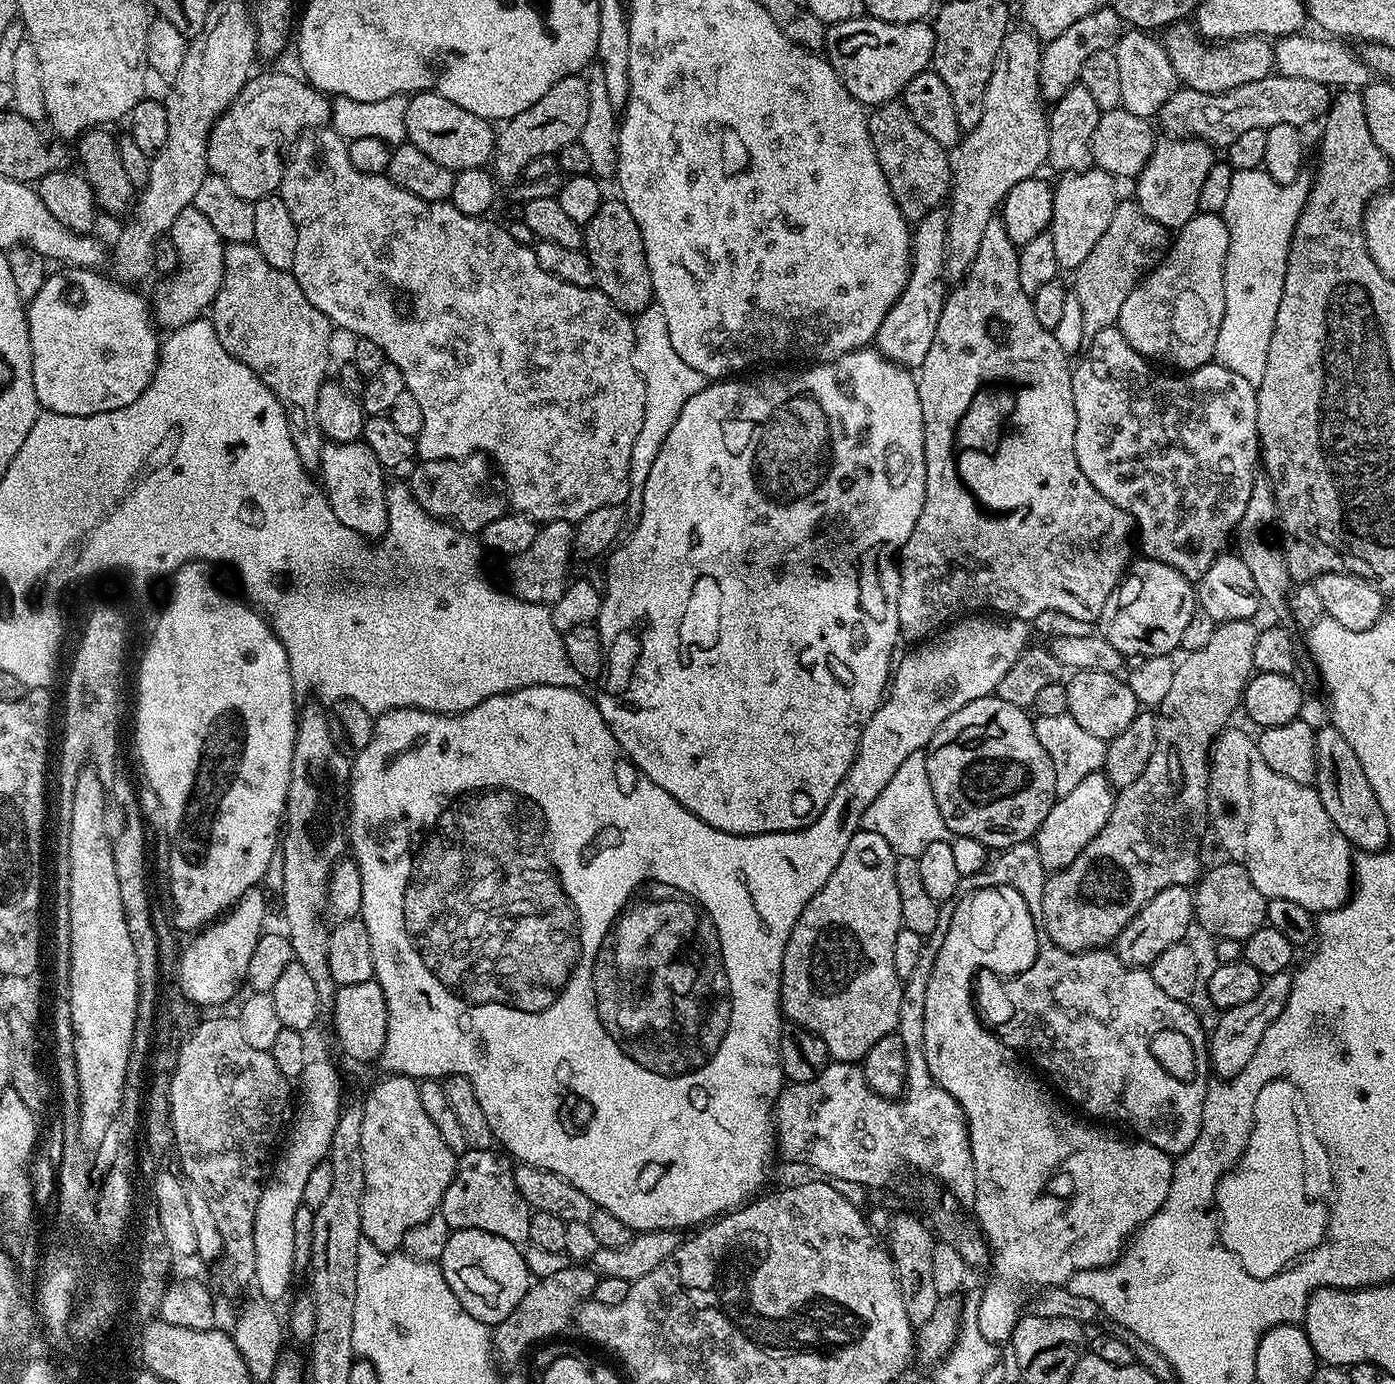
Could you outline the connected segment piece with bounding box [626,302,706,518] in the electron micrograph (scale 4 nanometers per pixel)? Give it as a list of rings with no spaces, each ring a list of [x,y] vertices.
[[[651,303],[638,313],[634,320],[636,330],[636,345],[634,346],[634,366],[640,372],[646,386],[646,418],[642,418],[642,430],[638,430],[638,438],[634,438],[634,454],[630,458],[630,470],[628,471],[628,498],[626,512],[629,517],[639,517],[642,510],[642,494],[646,486],[646,478],[650,478],[650,466],[654,466],[654,458],[658,458],[658,450],[662,450],[662,442],[666,442],[666,434],[670,434],[670,426],[678,422],[678,414],[682,414],[682,406],[694,398],[706,386],[706,378],[694,366],[686,366],[678,353],[674,351],[674,345],[670,343],[670,330],[666,330],[666,314],[662,314],[662,306]]]

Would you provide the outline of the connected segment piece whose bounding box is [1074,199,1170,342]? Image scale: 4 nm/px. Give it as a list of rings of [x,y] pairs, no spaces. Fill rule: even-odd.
[[[1121,199],[1114,210],[1114,218],[1110,218],[1110,226],[1106,226],[1106,234],[1098,238],[1098,243],[1094,245],[1094,250],[1090,250],[1086,262],[1075,269],[1076,288],[1074,294],[1078,298],[1078,306],[1082,306],[1082,334],[1085,341],[1092,341],[1100,330],[1113,327],[1119,321],[1122,314],[1122,302],[1130,298],[1130,290],[1139,286],[1140,281],[1148,275],[1152,269],[1157,268],[1164,255],[1170,247],[1169,229],[1163,228],[1154,218],[1146,218],[1142,210],[1131,199]]]

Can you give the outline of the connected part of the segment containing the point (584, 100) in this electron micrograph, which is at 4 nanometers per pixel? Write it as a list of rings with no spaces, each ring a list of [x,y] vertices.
[[[583,75],[567,76],[550,90],[534,106],[514,114],[499,125],[496,132],[496,146],[490,161],[491,171],[497,181],[512,180],[516,182],[523,177],[524,168],[539,156],[555,156],[562,146],[570,146],[579,141],[582,126],[586,126],[586,110],[590,110],[588,81]]]

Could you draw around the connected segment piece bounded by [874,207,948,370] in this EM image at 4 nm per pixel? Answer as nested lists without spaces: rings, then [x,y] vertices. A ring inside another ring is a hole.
[[[943,207],[930,210],[930,214],[915,225],[912,232],[912,273],[894,306],[890,306],[886,318],[882,318],[882,326],[878,326],[875,351],[909,370],[918,370],[922,362],[926,362],[930,342],[934,342],[934,334],[938,330],[938,318],[942,318],[946,299],[944,259],[947,230],[948,213]]]

